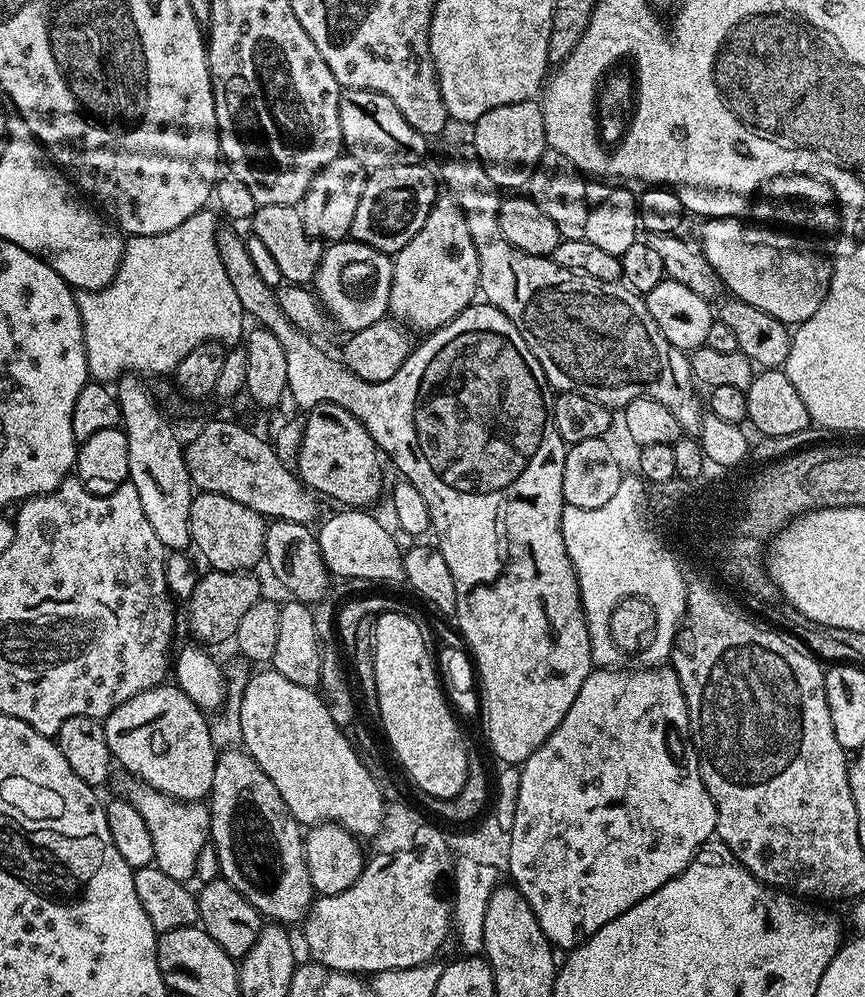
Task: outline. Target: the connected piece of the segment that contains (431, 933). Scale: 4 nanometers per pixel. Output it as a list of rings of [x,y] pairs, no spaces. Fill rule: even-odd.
[[[424,822],[421,828],[416,833],[413,845],[410,846],[409,849],[395,851],[394,854],[375,853],[375,855],[373,855],[372,858],[372,861],[370,861],[369,859],[367,863],[363,865],[360,877],[358,877],[354,884],[350,886],[348,889],[342,890],[342,892],[338,894],[330,894],[329,896],[317,895],[315,899],[313,899],[312,906],[308,909],[308,915],[305,916],[302,921],[302,929],[304,928],[304,944],[306,947],[308,947],[309,954],[312,955],[309,957],[311,957],[311,959],[315,961],[315,963],[321,964],[322,966],[326,966],[327,968],[333,968],[334,970],[338,970],[339,972],[351,972],[353,974],[365,974],[364,972],[368,972],[367,974],[375,974],[377,972],[381,972],[382,970],[398,970],[399,968],[413,968],[414,966],[418,966],[419,964],[433,963],[433,961],[437,959],[436,955],[439,954],[440,947],[442,947],[443,944],[447,942],[448,936],[450,940],[450,933],[453,931],[454,928],[454,925],[452,923],[452,906],[451,903],[449,903],[450,896],[449,893],[446,891],[446,877],[449,875],[449,873],[453,871],[454,868],[454,856],[453,853],[450,851],[449,837],[444,837],[443,834],[440,833],[434,825],[430,824],[430,822]]]

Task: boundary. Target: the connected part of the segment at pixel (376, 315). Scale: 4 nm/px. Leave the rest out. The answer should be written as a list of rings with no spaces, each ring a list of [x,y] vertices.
[[[345,238],[331,241],[325,247],[316,271],[314,293],[333,321],[336,320],[351,334],[389,315],[390,286],[392,285],[393,257],[380,252],[360,240]]]

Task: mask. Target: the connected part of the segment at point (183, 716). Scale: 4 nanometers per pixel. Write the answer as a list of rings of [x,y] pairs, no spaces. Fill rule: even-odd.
[[[165,682],[158,688],[151,688],[142,694],[134,694],[122,706],[118,706],[103,721],[106,734],[106,746],[110,746],[112,759],[117,765],[125,768],[129,777],[135,778],[150,785],[167,796],[173,796],[175,800],[185,802],[200,802],[212,791],[214,782],[214,766],[218,751],[211,744],[209,721],[205,713],[182,689]]]

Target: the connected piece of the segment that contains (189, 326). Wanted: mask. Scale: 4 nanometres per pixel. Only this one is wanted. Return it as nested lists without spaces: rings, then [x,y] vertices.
[[[205,210],[190,214],[182,226],[174,226],[174,230],[166,230],[162,234],[153,236],[128,236],[124,245],[122,262],[114,274],[114,278],[104,288],[96,292],[81,291],[76,305],[82,318],[82,334],[86,342],[86,362],[88,363],[88,375],[96,382],[115,382],[125,374],[145,374],[149,372],[152,376],[164,376],[175,373],[178,362],[194,350],[194,346],[202,346],[209,342],[215,342],[225,346],[236,346],[241,343],[246,332],[246,313],[242,302],[238,302],[238,293],[234,290],[234,285],[230,283],[230,277],[222,267],[222,254],[218,254],[218,242],[216,241],[216,229],[218,227],[218,216],[215,211]]]

